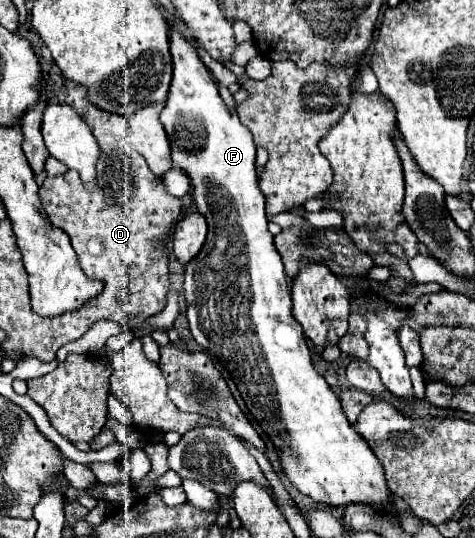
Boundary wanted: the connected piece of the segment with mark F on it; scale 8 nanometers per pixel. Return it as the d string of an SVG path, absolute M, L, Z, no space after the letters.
M171 27L169 31L169 45L171 45L171 57L173 57L173 79L171 79L171 87L169 87L169 97L167 97L167 105L165 109L161 111L161 123L169 135L169 143L171 143L171 151L173 151L173 167L175 169L183 169L189 173L191 177L191 185L193 185L193 199L195 199L195 205L199 209L199 213L207 219L207 225L209 225L209 235L207 235L207 241L201 249L201 253L185 267L185 297L187 297L187 319L191 323L189 331L193 335L193 339L197 341L197 345L205 347L207 353L215 355L223 367L229 371L231 379L235 381L249 413L253 415L253 419L259 423L261 431L273 441L275 449L277 449L277 457L279 457L279 463L281 463L281 469L283 473L289 477L289 481L293 483L293 487L297 487L299 493L311 497L313 501L317 503L323 503L323 505L333 505L333 507L347 507L351 503L365 503L365 505L371 505L375 507L377 511L385 511L385 513L393 513L393 505L391 505L391 491L387 487L387 481L385 481L385 471L383 471L383 465L379 463L379 459L373 455L373 451L369 449L367 441L363 437L359 437L359 433L347 423L347 417L343 415L343 409L341 409L341 403L339 403L339 397L335 395L335 391L325 383L325 379L313 369L311 365L311 353L309 353L309 347L305 343L305 337L303 337L303 329L299 327L299 323L295 321L293 317L293 305L291 305L291 291L289 291L289 279L285 275L285 269L283 269L283 263L281 263L281 255L277 253L275 245L273 245L273 235L267 231L267 215L265 215L265 199L263 199L263 193L259 189L259 183L257 183L257 169L255 169L255 143L253 143L253 135L247 127L241 125L241 121L237 119L237 113L235 109L229 109L219 91L217 91L217 83L211 75L211 71L203 65L203 61L199 59L193 43L177 29Z

